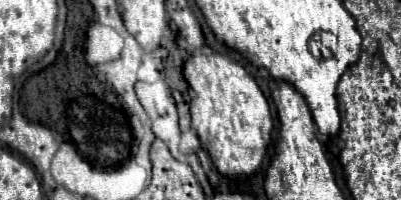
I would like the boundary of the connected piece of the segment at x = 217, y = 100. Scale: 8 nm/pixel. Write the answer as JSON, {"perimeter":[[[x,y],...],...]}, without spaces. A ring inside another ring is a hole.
{"perimeter":[[[223,54],[189,58],[183,74],[195,92],[191,100],[191,126],[197,132],[201,146],[209,152],[217,172],[235,180],[253,176],[265,158],[273,132],[269,104],[253,76]]]}

